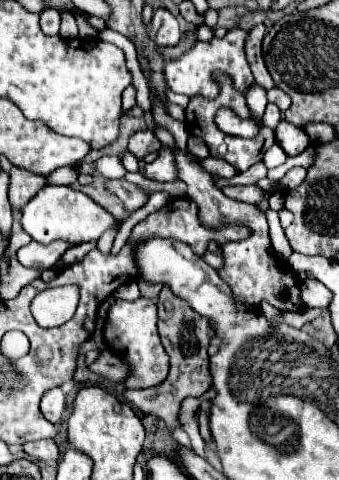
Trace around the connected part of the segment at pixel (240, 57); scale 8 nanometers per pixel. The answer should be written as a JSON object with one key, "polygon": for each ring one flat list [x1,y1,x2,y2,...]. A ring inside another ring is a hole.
{"polygon":[[231,28,221,40,213,36,209,42,195,42,193,48,189,52,185,52,185,56,179,56,177,60,169,60,165,64,163,74,165,74,169,90,173,90,177,94,187,94,187,96,203,94,205,98,215,98,219,94,219,86,211,78,211,74,215,70,221,70,233,78,233,86,239,92,247,92,249,86,253,84,253,74,249,70,249,62,245,58,245,50,243,50,245,38,247,38,245,30]]}

